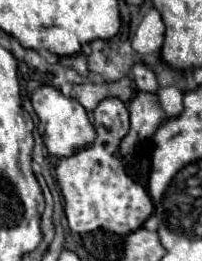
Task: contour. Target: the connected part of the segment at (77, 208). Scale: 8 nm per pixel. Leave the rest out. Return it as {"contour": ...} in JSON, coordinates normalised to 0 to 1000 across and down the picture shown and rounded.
{"contour":[[[530,375],[450,444],[480,506],[470,544],[351,605],[302,605],[282,628],[282,697],[322,759],[342,874],[381,897],[431,897],[480,874],[550,881],[569,897],[668,889],[748,828],[757,774],[718,720],[619,667],[599,605],[569,605],[589,544],[609,513],[629,513],[639,429],[599,383]]]}

